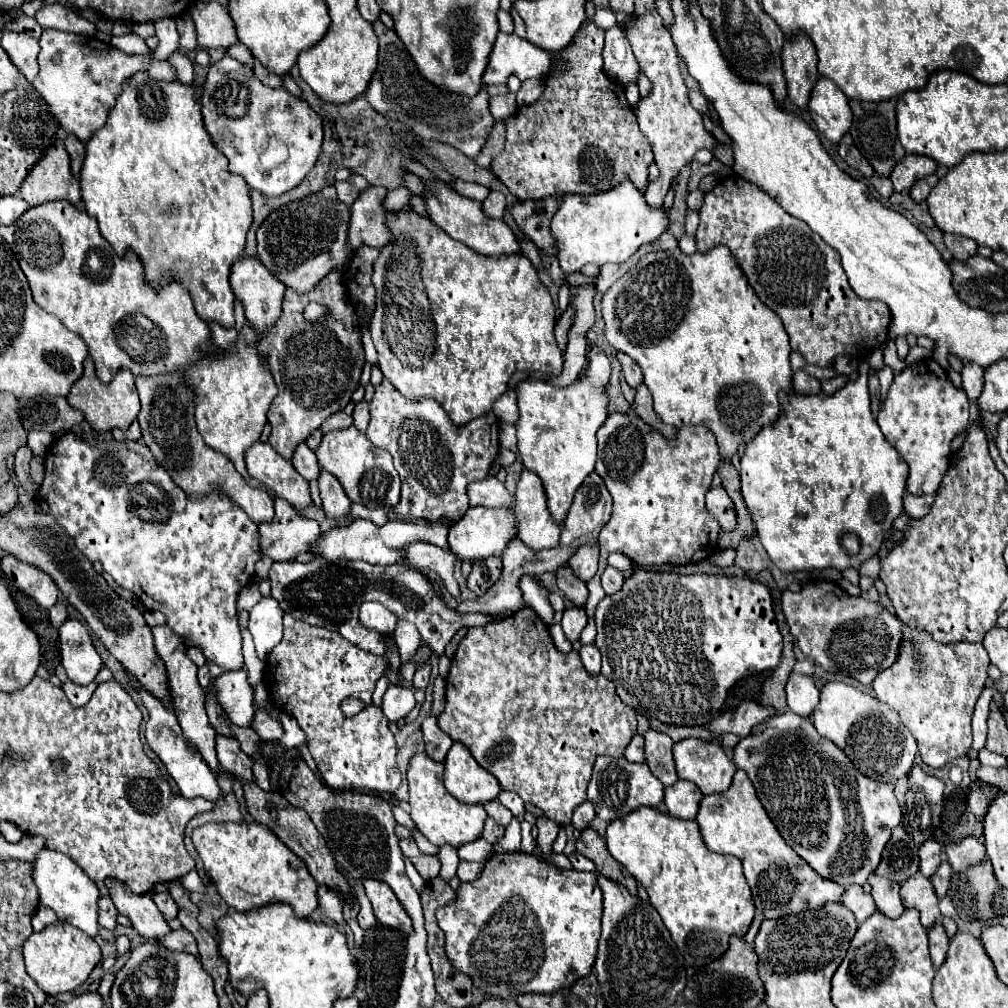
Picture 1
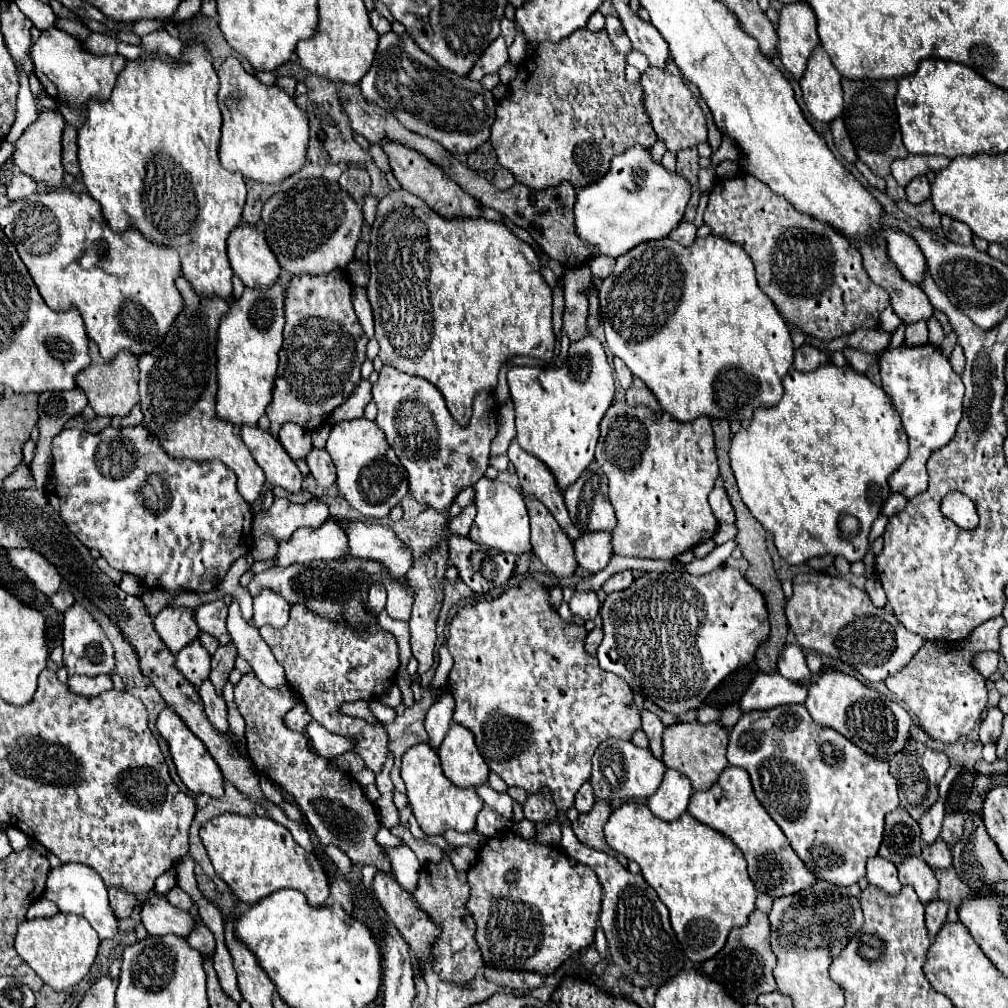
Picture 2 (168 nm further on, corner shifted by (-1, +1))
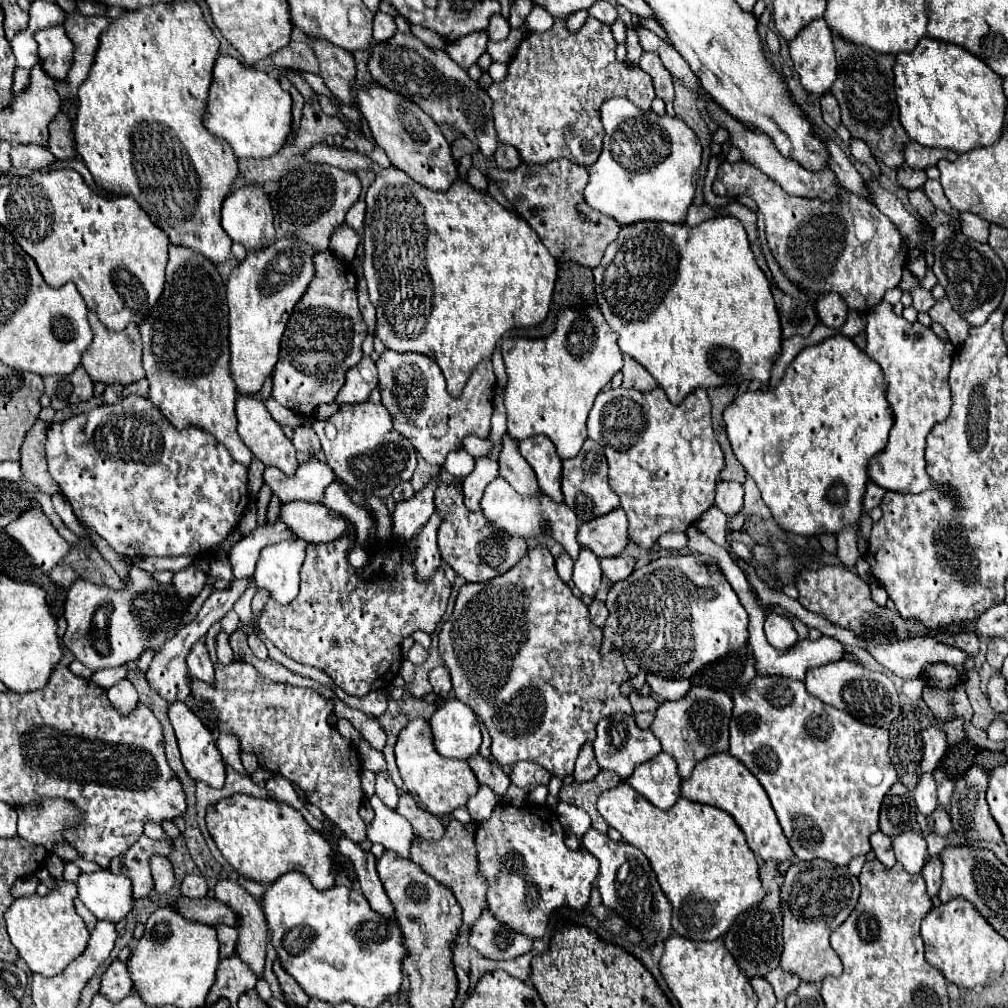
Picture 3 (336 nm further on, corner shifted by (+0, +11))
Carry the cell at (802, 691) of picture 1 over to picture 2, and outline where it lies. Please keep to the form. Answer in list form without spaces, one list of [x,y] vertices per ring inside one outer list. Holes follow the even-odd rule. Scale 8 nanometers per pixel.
[[[786,645],[780,661],[778,661],[778,673],[786,677],[788,681],[794,681],[798,685],[810,685],[812,683],[812,673],[806,667],[804,653],[798,645]]]

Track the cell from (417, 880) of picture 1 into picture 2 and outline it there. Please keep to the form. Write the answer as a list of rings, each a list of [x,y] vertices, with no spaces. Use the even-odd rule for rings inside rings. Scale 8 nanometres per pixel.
[[[384,826],[380,828],[378,831],[378,835],[376,836],[376,840],[383,847],[396,847],[401,844],[402,840],[390,833],[388,829]]]

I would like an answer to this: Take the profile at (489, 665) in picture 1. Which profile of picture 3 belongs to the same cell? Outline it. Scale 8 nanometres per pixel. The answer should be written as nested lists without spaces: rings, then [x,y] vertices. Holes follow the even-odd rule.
[[[535,547],[535,549],[529,549],[527,555],[515,567],[511,567],[507,573],[503,573],[503,575],[499,575],[499,577],[495,577],[495,579],[491,579],[487,583],[465,583],[459,589],[459,597],[455,601],[453,615],[449,617],[449,621],[443,625],[443,629],[439,633],[439,651],[441,651],[441,657],[445,661],[445,667],[451,673],[455,697],[459,701],[467,703],[469,707],[473,707],[473,711],[487,725],[489,735],[493,739],[493,745],[491,745],[493,759],[499,765],[513,765],[517,761],[533,761],[533,763],[539,763],[541,767],[545,767],[551,775],[565,777],[567,773],[573,773],[579,749],[587,741],[595,739],[595,725],[599,723],[599,719],[611,715],[613,711],[633,713],[629,699],[623,697],[621,691],[619,691],[619,685],[625,679],[629,679],[629,673],[625,669],[623,657],[619,655],[619,651],[611,651],[611,655],[601,655],[601,651],[599,651],[601,641],[603,641],[603,627],[593,625],[587,605],[579,597],[573,595],[573,591],[569,589],[567,583],[563,583],[559,579],[557,571],[555,571],[555,557],[551,555],[551,551],[545,549],[545,547]],[[559,643],[563,643],[563,647],[583,647],[583,651],[559,651]]]

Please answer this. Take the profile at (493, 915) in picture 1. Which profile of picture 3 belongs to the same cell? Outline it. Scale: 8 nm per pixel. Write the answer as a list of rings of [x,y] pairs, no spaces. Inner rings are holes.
[[[499,803],[495,807],[495,813],[491,813],[491,819],[477,823],[475,841],[479,849],[479,871],[485,875],[489,883],[487,903],[491,911],[495,913],[495,917],[507,927],[531,939],[539,939],[545,935],[551,913],[555,909],[571,907],[581,911],[587,907],[591,887],[595,885],[595,879],[599,873],[599,861],[589,851],[583,851],[583,849],[573,851],[565,845],[565,831],[553,809],[545,805],[513,807],[507,803]]]

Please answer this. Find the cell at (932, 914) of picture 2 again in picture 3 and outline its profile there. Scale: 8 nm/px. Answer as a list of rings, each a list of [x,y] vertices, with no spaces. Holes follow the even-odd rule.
[[[927,857],[927,865],[923,865],[921,871],[925,883],[927,883],[927,893],[933,897],[939,893],[941,887],[941,859],[937,857]]]

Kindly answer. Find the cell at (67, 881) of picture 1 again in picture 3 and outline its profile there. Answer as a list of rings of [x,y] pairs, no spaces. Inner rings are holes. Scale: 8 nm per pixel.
[[[109,869],[83,873],[77,881],[77,889],[79,899],[97,919],[119,923],[133,909],[131,881]]]

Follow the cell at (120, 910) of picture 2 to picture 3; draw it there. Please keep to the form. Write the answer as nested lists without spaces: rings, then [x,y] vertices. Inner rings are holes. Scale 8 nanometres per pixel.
[[[141,835],[127,853],[115,857],[109,863],[109,869],[117,875],[123,873],[125,877],[131,879],[135,899],[147,897],[155,887],[155,883],[151,879],[151,867],[149,867],[151,855],[169,855],[169,853],[173,853],[171,839],[155,841],[155,839],[149,839],[147,835]]]

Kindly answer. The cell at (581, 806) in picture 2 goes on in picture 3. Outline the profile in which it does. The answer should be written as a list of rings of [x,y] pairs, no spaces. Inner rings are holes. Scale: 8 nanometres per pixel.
[[[587,743],[587,745],[583,745],[583,751],[579,753],[579,759],[575,761],[573,777],[575,777],[575,781],[591,781],[597,773],[599,773],[599,765],[595,763],[593,745]]]

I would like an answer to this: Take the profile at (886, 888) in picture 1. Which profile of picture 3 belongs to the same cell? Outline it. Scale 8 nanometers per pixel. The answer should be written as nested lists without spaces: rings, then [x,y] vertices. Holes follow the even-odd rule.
[[[877,831],[875,835],[871,835],[871,845],[873,845],[873,851],[875,851],[877,859],[885,867],[893,867],[895,865],[895,855],[893,855],[893,849],[891,849],[891,839],[887,835]]]

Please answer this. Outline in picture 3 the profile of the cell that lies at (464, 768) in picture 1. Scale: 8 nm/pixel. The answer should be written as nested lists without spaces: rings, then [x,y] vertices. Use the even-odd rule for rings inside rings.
[[[449,695],[429,719],[435,747],[443,757],[469,759],[479,753],[481,731],[469,705]]]

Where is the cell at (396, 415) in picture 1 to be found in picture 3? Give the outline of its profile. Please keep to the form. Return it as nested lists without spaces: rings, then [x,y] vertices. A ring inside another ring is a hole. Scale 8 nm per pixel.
[[[387,349],[377,359],[379,369],[379,389],[381,401],[389,409],[393,417],[395,429],[405,435],[419,455],[431,465],[443,465],[447,453],[461,449],[461,441],[467,435],[477,435],[481,439],[487,437],[491,427],[493,413],[493,389],[495,375],[491,367],[491,359],[483,359],[467,379],[459,397],[453,397],[445,389],[445,377],[439,365],[419,353],[397,353]]]

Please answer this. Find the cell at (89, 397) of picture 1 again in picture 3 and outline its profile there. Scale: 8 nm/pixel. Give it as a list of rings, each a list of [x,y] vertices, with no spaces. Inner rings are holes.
[[[89,311],[89,323],[91,323],[91,329],[93,329],[95,337],[93,337],[91,347],[87,347],[87,351],[83,353],[81,365],[91,375],[91,379],[93,381],[103,381],[107,385],[111,385],[111,383],[129,383],[127,387],[123,387],[127,391],[127,395],[135,393],[135,395],[145,397],[147,391],[149,391],[149,383],[143,379],[145,371],[143,371],[143,365],[141,365],[141,349],[143,347],[141,347],[139,327],[137,325],[127,325],[123,331],[107,331],[107,327],[103,327],[103,323],[95,315],[95,311]]]

